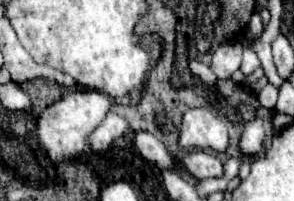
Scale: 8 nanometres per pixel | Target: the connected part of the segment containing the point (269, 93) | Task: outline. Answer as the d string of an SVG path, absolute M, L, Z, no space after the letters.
M266 84L266 86L260 90L260 94L258 94L258 100L260 100L260 104L262 104L266 110L274 110L276 98L278 98L278 90L276 90L272 84Z

